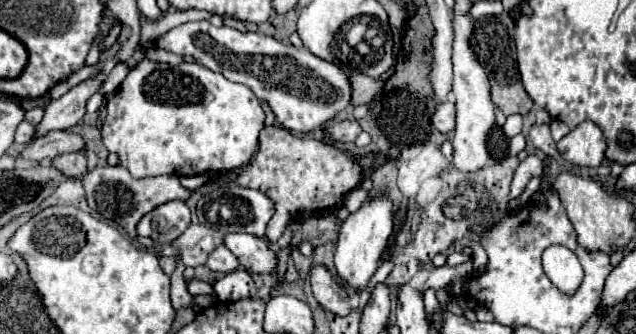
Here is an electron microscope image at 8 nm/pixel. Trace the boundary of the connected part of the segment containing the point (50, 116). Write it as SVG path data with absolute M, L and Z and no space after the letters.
M95 72L93 76L89 76L87 80L79 82L77 86L73 86L67 94L63 94L59 100L51 102L45 108L45 116L41 120L41 124L35 128L37 136L49 132L49 130L67 130L75 124L81 122L81 118L85 116L85 104L87 100L99 92L99 88L105 84L107 74L105 72Z

